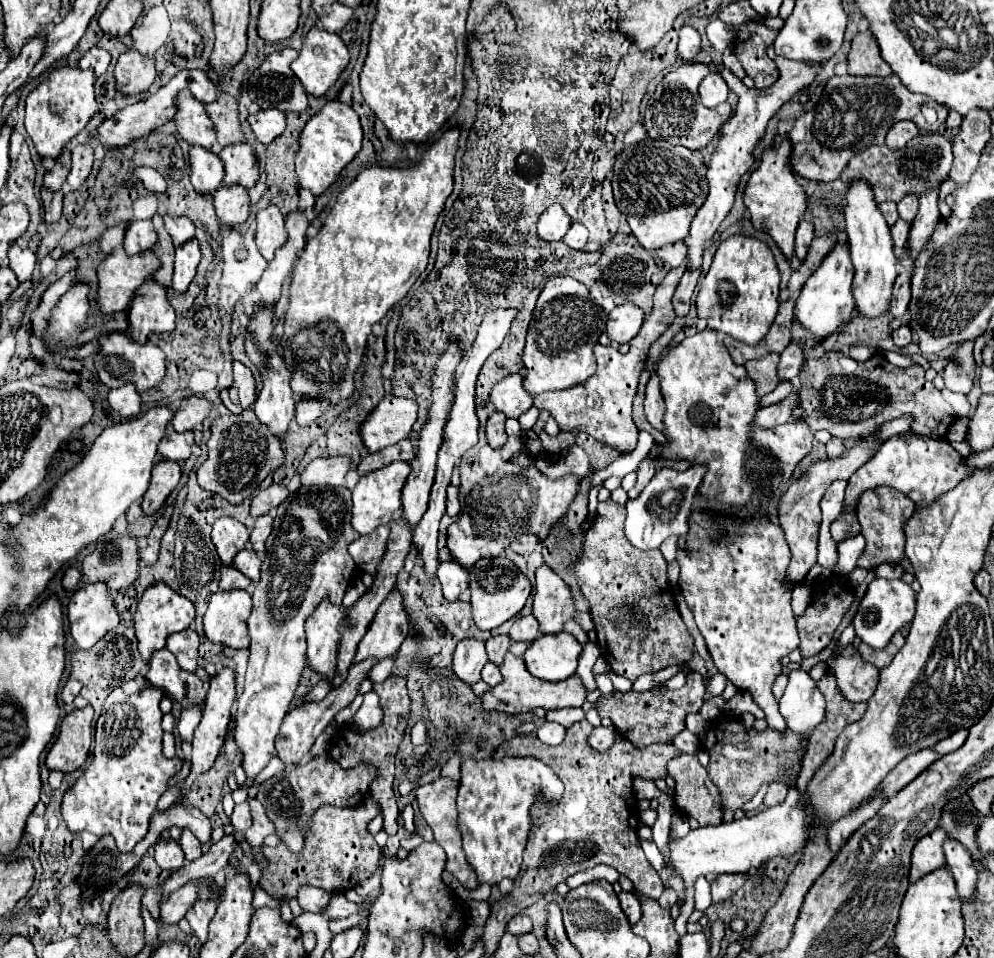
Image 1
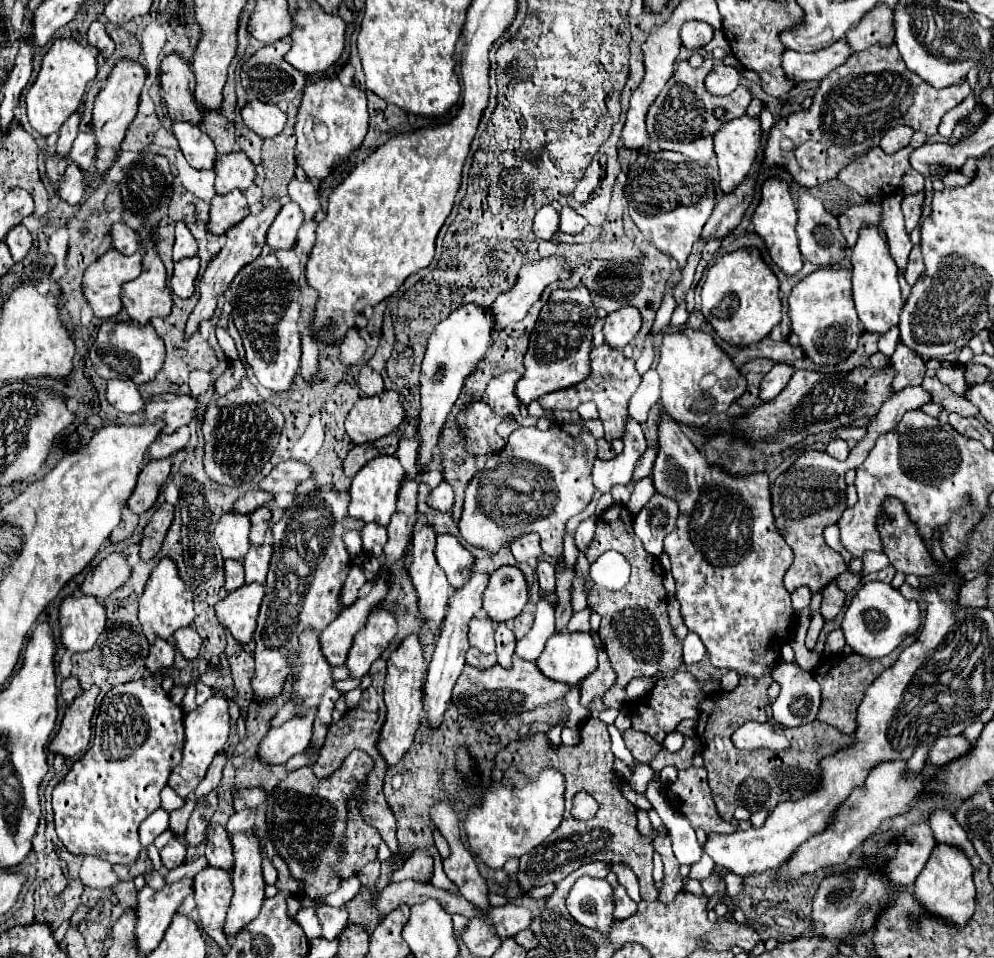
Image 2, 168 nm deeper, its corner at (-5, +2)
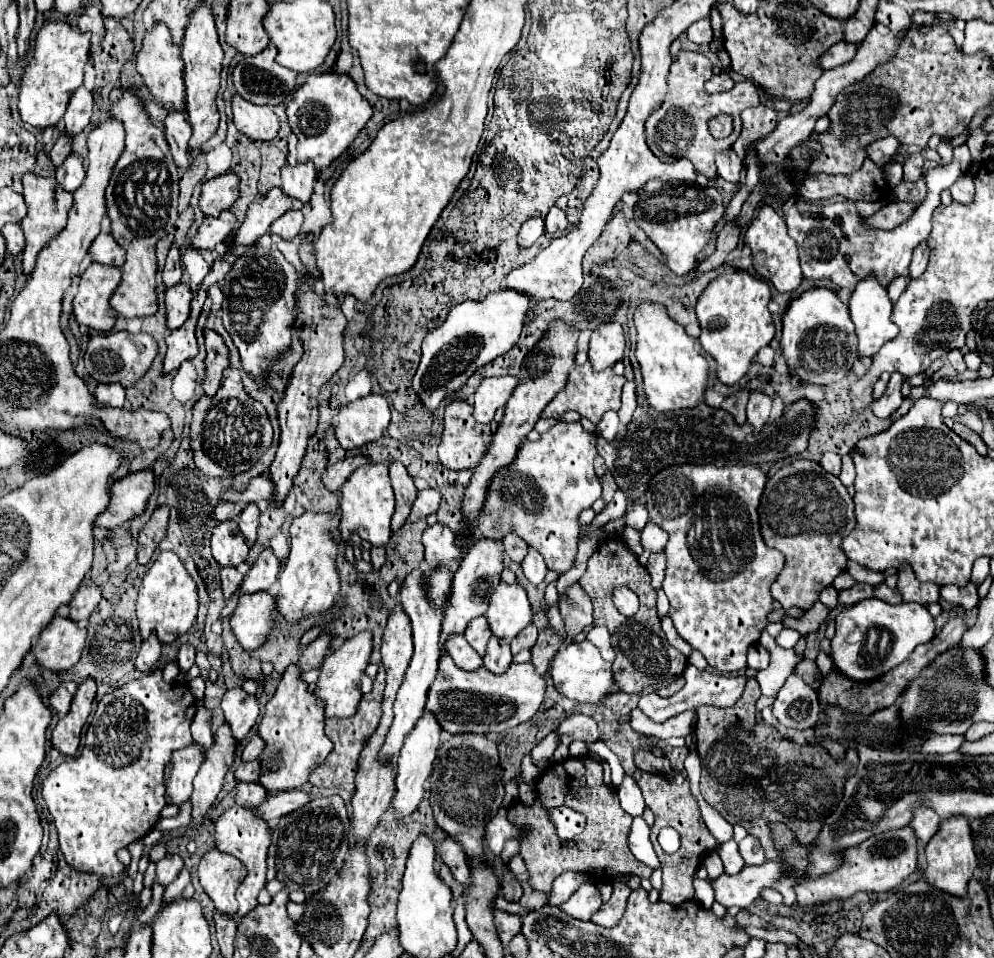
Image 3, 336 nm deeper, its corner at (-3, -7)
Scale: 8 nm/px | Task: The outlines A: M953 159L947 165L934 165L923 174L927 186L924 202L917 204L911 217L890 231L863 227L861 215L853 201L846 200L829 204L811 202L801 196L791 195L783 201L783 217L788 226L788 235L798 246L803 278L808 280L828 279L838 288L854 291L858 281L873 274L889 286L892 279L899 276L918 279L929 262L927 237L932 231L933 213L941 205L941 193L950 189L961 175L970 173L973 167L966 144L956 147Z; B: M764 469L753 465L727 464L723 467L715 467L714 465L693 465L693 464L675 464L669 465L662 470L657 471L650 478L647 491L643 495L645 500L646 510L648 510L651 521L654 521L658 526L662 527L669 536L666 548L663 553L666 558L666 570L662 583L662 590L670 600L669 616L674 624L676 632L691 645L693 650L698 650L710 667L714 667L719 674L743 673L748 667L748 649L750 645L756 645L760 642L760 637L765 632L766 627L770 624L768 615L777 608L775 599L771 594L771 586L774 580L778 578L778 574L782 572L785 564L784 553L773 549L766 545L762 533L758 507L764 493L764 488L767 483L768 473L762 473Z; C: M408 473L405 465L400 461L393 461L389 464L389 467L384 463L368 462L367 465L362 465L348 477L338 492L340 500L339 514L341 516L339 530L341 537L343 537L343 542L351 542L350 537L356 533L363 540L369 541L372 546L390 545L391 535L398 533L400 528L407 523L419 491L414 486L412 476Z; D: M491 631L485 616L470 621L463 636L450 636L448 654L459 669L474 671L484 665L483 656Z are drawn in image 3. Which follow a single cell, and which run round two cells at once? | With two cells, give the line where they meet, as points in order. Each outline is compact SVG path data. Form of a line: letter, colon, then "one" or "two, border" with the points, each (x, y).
A: two, border (926, 240), (913, 249), (908, 264), (909, 276)
B: one
C: two, border (389, 467), (389, 481), (394, 496), (394, 511), (390, 519), (390, 531), (392, 533)
D: two, border (462, 636), (471, 646), (482, 657)

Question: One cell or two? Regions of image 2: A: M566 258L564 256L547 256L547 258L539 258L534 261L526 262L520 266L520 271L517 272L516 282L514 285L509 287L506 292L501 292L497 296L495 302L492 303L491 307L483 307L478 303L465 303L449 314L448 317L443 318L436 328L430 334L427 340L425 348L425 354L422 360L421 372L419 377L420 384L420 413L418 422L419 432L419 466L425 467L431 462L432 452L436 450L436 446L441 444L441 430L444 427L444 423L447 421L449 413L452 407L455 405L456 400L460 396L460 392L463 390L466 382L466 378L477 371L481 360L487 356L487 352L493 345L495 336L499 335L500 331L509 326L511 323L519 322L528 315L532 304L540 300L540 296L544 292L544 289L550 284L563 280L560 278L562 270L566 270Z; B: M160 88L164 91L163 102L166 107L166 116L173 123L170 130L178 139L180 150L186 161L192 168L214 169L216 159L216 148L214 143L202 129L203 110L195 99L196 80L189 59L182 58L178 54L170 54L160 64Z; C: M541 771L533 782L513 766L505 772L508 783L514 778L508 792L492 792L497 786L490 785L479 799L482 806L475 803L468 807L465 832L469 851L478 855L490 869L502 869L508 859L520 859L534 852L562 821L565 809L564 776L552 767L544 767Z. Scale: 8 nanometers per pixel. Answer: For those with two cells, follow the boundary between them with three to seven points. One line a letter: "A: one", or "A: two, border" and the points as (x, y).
A: two, border (491, 307), (494, 320), (494, 329), (492, 331), (494, 336)
B: two, border (172, 122), (183, 121), (200, 126)
C: one

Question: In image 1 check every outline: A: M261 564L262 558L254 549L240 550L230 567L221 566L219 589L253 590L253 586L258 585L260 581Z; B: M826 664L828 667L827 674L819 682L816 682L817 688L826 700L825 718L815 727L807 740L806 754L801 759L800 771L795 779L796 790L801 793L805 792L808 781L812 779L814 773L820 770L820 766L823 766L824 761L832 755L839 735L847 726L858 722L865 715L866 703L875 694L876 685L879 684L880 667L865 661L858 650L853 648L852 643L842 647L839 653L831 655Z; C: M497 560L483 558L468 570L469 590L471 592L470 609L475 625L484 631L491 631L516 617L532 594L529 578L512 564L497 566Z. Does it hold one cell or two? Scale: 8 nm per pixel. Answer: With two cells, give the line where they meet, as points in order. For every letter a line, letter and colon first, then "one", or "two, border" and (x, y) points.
A: two, border (231, 566), (244, 573), (253, 585)
B: two, border (828, 670), (834, 677), (839, 692), (846, 699), (852, 702), (865, 703)
C: one

